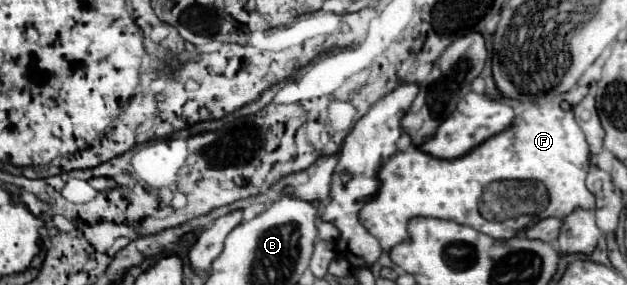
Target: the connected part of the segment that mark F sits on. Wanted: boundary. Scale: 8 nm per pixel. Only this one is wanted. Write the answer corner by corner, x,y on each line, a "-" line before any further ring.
573,87
567,93
523,105
517,109
517,117
509,129
493,135
461,159
435,159
415,145
395,153
379,169
381,185
375,197
363,205
359,213
361,225
389,253
395,245
409,239
407,223
413,217
455,221
493,239
511,239
535,221
547,217
563,219
577,207
593,209
595,197
585,187
591,155
589,145
573,113
559,107
561,101
577,105
585,95
587,87

